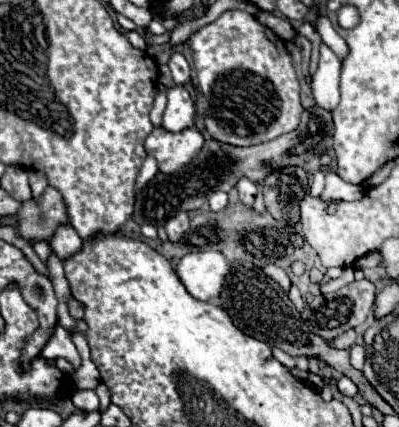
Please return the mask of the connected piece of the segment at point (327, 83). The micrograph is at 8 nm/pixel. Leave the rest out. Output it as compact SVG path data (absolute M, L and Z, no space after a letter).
M322 44L318 70L312 76L308 76L308 84L312 88L316 104L328 112L332 112L340 102L338 78L340 78L340 58L326 44Z

